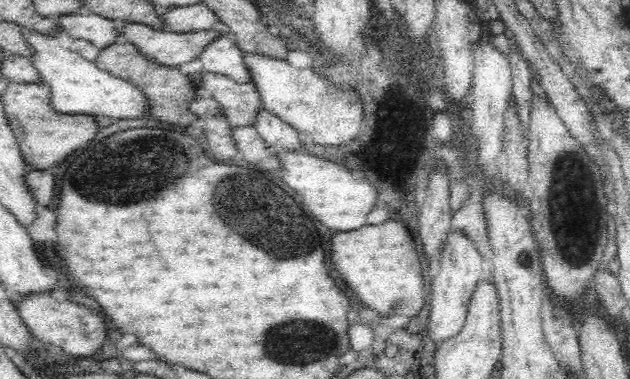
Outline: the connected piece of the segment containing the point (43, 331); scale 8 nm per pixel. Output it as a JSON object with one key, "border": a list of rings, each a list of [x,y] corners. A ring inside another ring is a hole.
{"border":[[[43,291],[22,299],[25,303],[16,305],[20,317],[30,334],[39,341],[54,345],[56,349],[61,348],[75,357],[92,357],[93,353],[99,353],[99,348],[103,347],[107,339],[107,321],[99,311],[70,300],[57,301],[52,298],[51,291]]]}

